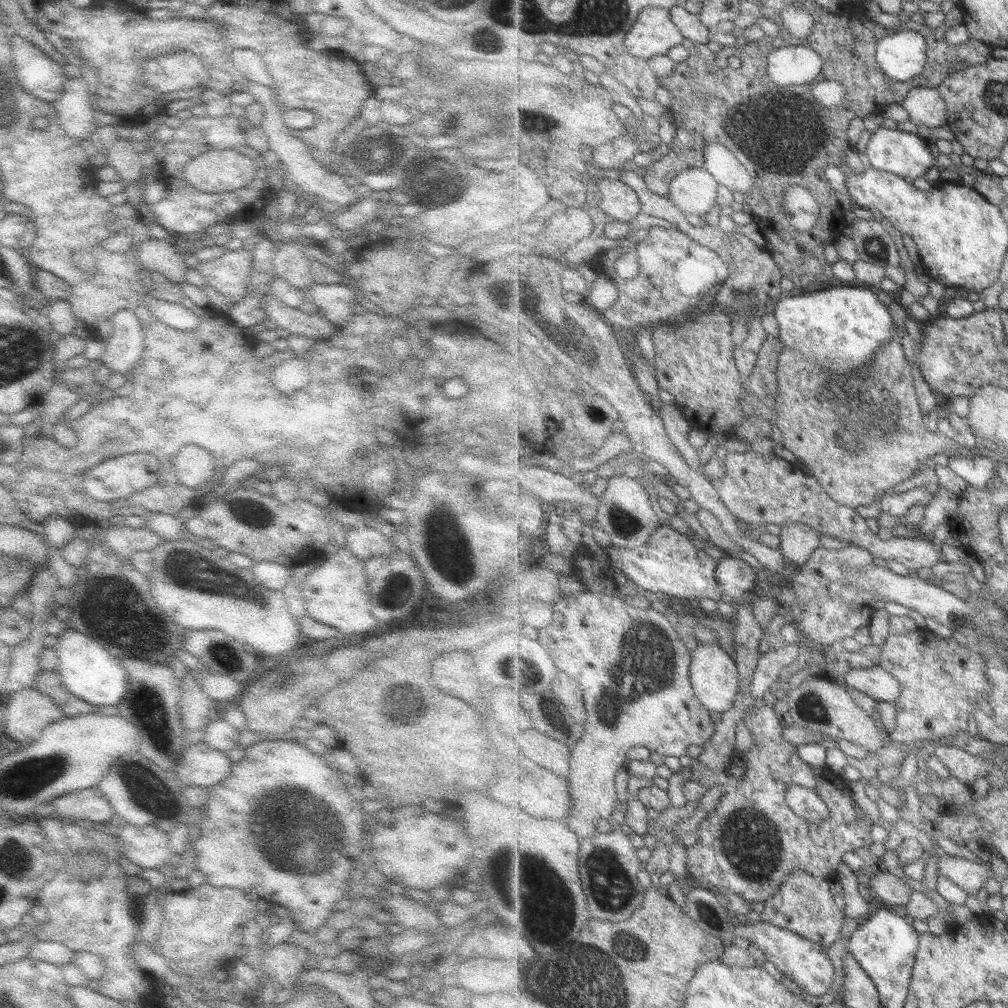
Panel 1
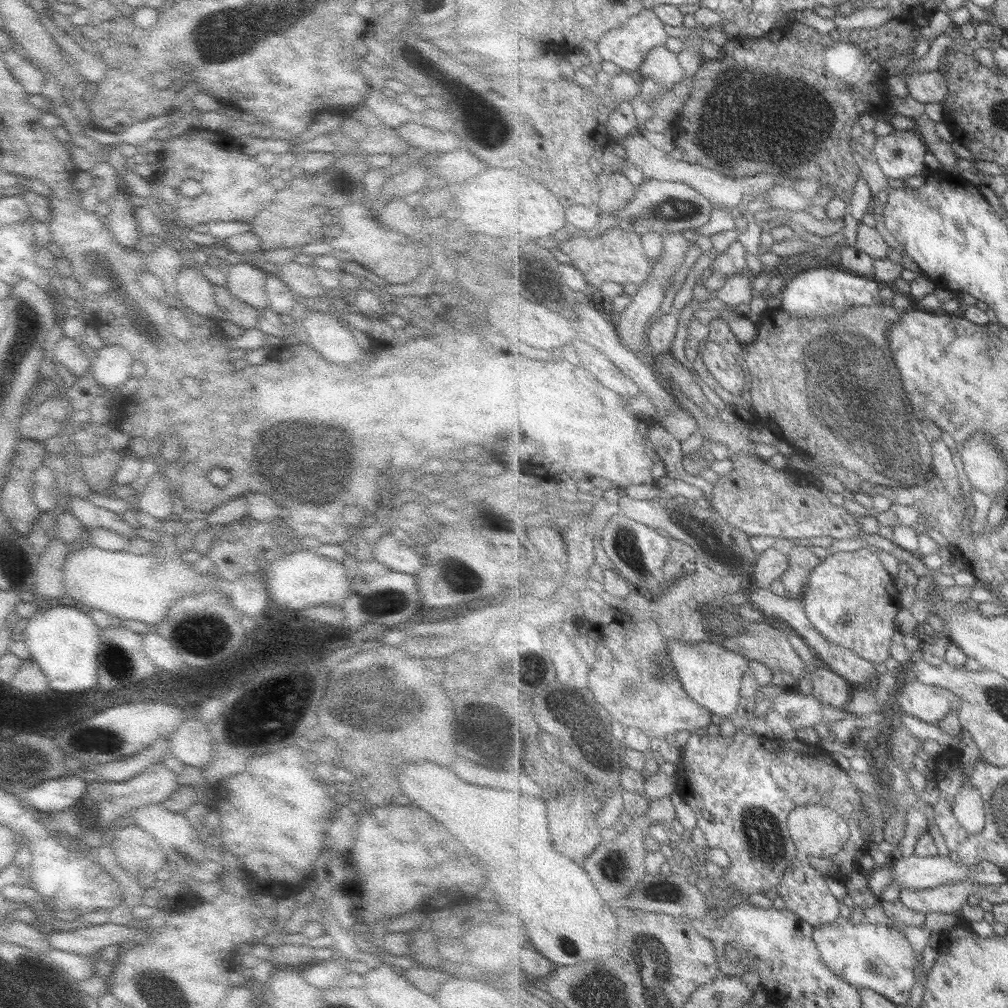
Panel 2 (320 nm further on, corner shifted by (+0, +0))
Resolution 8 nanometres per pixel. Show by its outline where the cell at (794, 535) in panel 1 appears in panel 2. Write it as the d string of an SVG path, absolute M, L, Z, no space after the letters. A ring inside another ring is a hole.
M796 544L787 556L790 565L780 581L784 585L785 596L791 599L801 599L811 572L822 561L822 558L815 555L813 548Z

